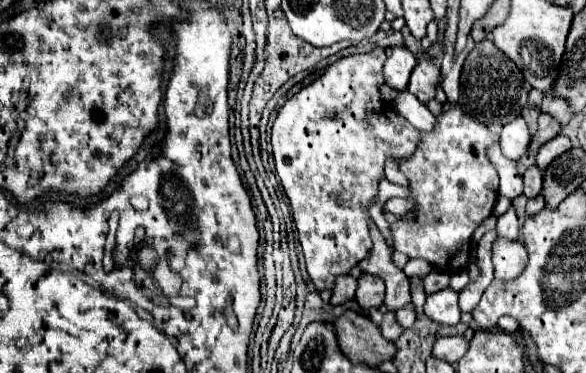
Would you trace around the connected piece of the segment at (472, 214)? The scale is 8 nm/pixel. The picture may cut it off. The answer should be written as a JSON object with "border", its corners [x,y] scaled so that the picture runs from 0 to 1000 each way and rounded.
{"border":[[[758,279],[758,300],[744,316],[744,343],[730,359],[720,354],[720,381],[710,413],[683,440],[683,456],[700,483],[700,525],[710,536],[710,552],[703,558],[700,590],[666,606],[679,676],[689,676],[700,692],[724,692],[741,718],[758,729],[775,729],[795,713],[802,638],[809,617],[840,574],[850,531],[850,461],[829,413],[833,397],[850,381],[850,359],[836,354],[826,332],[795,311],[782,279]]]}

